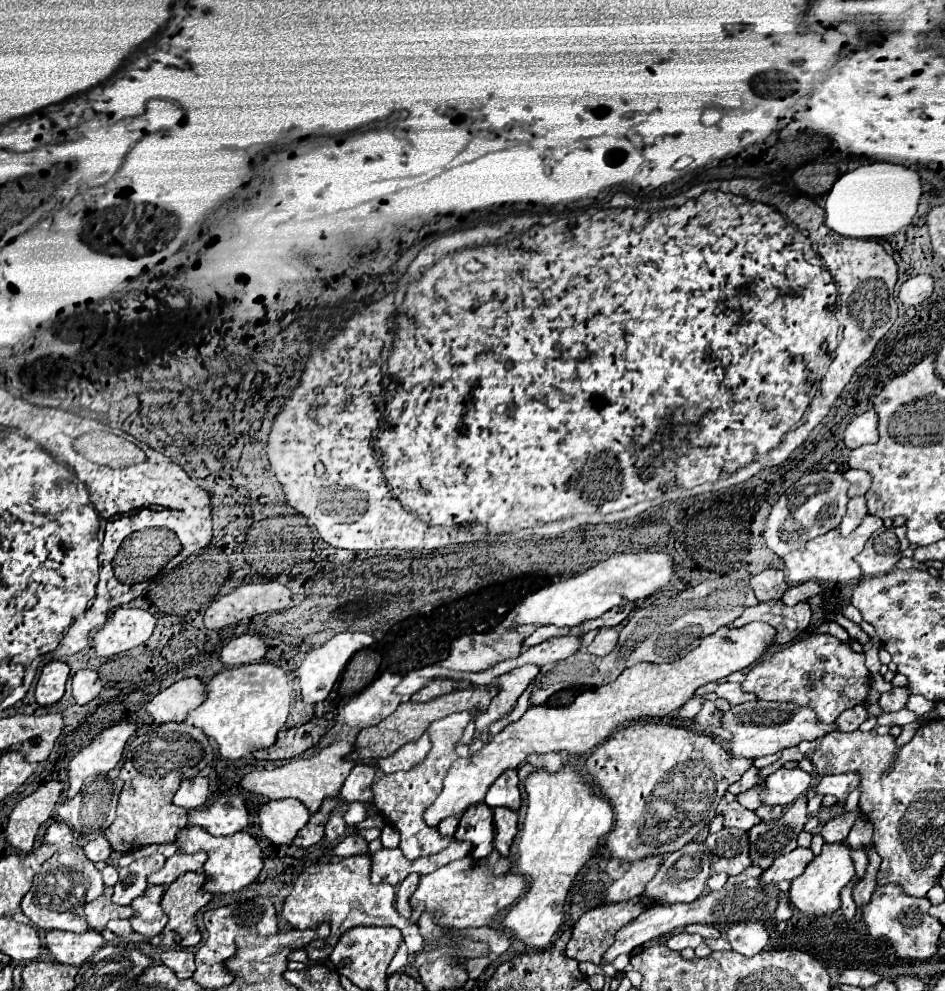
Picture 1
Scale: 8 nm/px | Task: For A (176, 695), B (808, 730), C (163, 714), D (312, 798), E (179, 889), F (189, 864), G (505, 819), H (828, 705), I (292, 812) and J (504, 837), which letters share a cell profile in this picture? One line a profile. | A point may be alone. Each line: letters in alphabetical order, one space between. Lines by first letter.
A C
B
D
E
F
G J
H
I

